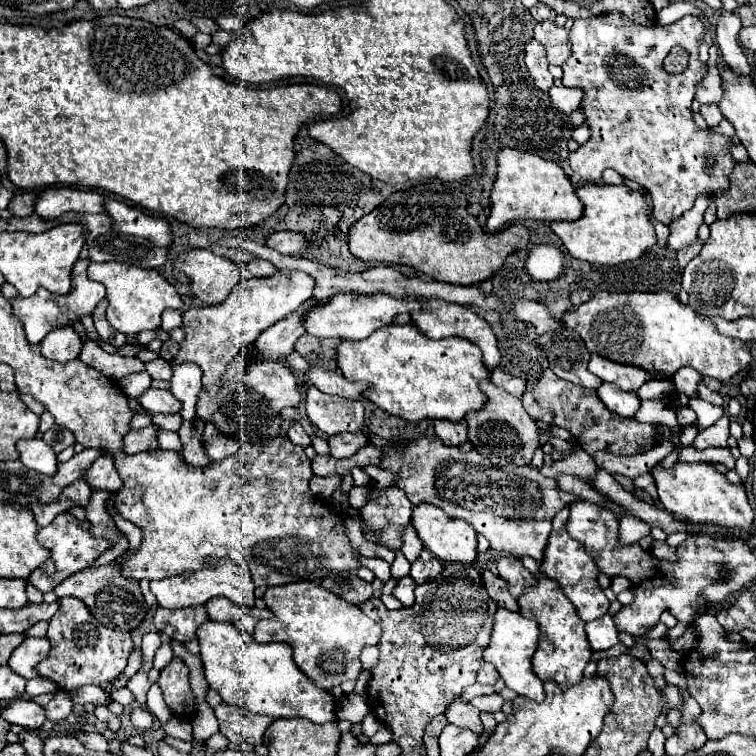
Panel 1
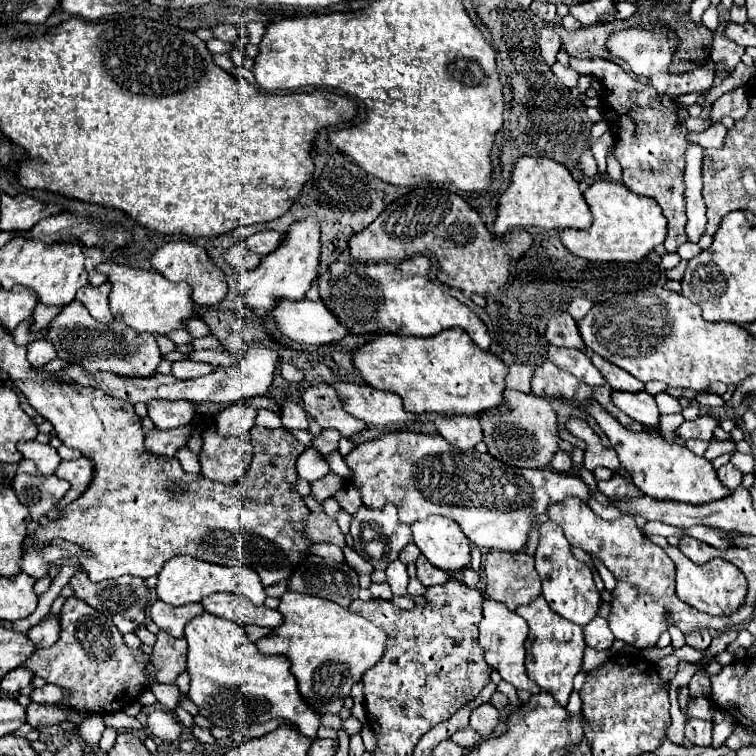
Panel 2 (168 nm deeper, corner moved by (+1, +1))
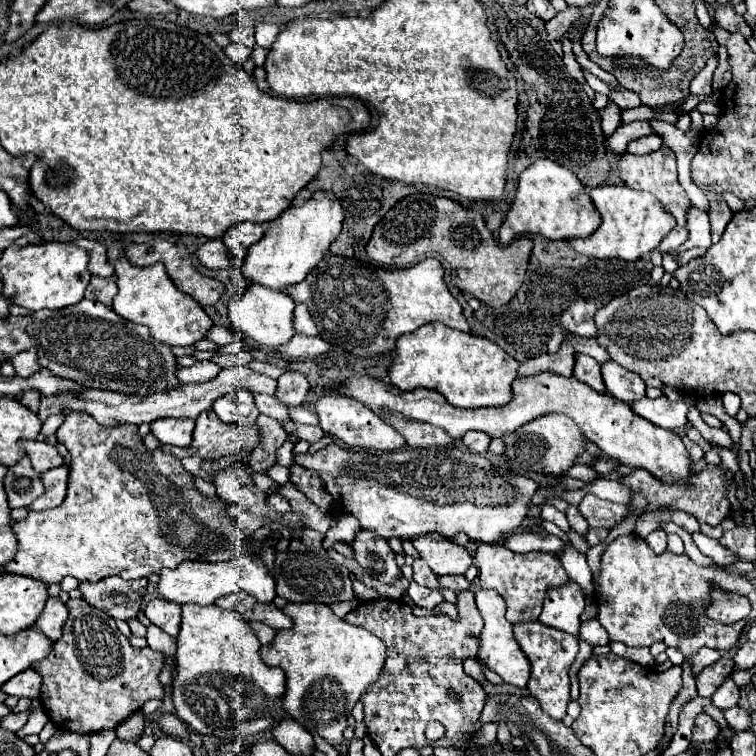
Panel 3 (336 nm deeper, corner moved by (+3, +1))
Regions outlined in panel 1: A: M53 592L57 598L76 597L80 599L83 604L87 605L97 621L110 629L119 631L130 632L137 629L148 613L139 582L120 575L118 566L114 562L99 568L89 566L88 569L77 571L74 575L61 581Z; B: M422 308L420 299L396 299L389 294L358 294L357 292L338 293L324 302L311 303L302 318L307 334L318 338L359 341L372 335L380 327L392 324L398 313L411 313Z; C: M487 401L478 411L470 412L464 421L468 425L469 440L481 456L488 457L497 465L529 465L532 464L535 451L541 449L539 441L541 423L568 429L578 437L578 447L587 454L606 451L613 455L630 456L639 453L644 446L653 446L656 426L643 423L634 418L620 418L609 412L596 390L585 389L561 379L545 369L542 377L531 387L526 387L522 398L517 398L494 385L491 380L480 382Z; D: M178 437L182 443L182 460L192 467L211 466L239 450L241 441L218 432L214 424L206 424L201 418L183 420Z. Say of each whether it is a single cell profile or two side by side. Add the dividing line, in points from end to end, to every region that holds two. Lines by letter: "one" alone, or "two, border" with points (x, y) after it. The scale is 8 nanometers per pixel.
A: one
B: one
C: two, border (522, 398), (521, 401), (524, 408), (538, 424)
D: two, border (206, 424), (201, 433), (201, 443), (205, 453), (214, 461)

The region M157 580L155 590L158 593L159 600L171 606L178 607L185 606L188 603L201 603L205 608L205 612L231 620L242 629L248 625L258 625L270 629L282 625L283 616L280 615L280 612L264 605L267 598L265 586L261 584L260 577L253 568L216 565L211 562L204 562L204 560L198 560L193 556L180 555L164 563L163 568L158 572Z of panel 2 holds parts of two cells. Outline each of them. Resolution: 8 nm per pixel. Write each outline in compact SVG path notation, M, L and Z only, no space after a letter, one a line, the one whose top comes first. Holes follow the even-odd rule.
M188 555L176 556L166 561L158 572L157 580L155 590L159 600L176 607L185 606L188 603L201 603L201 600L210 594L222 592L244 596L255 606L263 606L267 598L265 586L261 584L260 577L253 568L216 565Z
M231 592L210 594L201 600L205 612L220 616L235 622L242 629L248 625L258 625L270 629L282 625L283 616L276 609L267 606L255 606L244 596L239 596Z

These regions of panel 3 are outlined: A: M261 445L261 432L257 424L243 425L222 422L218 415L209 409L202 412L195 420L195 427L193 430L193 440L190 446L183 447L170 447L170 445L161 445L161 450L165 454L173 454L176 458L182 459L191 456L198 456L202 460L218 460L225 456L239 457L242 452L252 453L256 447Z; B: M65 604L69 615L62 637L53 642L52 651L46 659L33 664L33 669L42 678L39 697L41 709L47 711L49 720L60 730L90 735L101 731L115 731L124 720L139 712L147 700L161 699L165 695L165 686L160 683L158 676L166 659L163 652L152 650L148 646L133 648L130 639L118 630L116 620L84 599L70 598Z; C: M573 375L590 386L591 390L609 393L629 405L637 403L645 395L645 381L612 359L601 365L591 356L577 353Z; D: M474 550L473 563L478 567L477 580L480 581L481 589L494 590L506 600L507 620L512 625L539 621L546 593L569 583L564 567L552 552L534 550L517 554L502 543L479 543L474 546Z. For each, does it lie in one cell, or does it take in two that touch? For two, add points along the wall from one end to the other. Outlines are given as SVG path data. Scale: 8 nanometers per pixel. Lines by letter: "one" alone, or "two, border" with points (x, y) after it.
A: one
B: one
C: two, border (601, 365), (601, 378), (607, 392)
D: one

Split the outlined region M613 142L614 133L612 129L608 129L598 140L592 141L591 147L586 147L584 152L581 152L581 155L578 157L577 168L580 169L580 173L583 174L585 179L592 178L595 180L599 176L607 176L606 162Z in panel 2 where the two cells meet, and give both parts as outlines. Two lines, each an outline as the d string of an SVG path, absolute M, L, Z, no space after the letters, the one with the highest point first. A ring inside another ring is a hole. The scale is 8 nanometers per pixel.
M608 129L598 138L598 140L596 139L591 143L592 154L597 162L597 173L600 177L607 176L606 162L608 160L608 152L610 147L613 146L613 142L614 133L612 132L612 129Z
M586 147L584 152L581 152L577 161L577 168L580 169L580 173L583 174L585 179L592 178L595 180L599 178L597 173L597 162L594 159L591 147Z

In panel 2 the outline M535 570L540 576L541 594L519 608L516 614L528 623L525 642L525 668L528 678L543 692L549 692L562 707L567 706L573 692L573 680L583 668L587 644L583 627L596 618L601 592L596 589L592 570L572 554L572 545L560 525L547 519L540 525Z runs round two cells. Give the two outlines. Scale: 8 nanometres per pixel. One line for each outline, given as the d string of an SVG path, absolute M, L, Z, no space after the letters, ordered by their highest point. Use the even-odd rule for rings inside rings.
M547 519L540 525L538 548L535 552L535 570L540 576L541 594L550 608L562 618L584 627L596 618L601 604L601 592L596 589L592 570L572 554L572 545L560 525Z
M543 594L516 608L516 614L528 623L528 637L525 642L525 668L528 678L536 682L543 692L549 692L562 707L567 706L573 692L573 680L583 668L587 644L583 627L562 618L550 608Z

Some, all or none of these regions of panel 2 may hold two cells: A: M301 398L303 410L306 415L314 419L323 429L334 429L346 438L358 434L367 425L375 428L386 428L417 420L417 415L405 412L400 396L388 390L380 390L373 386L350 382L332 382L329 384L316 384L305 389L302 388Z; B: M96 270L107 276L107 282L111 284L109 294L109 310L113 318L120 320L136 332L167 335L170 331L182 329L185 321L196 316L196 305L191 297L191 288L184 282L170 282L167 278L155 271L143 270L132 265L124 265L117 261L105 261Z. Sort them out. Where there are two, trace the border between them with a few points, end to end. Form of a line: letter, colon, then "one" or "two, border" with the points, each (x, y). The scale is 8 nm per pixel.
A: two, border (332, 385), (342, 407), (367, 424)
B: one

